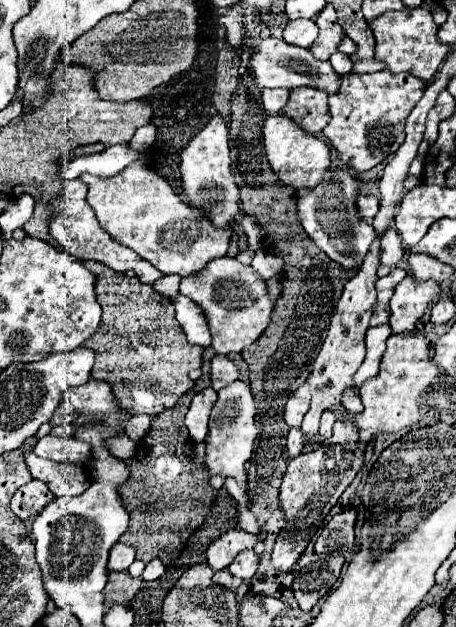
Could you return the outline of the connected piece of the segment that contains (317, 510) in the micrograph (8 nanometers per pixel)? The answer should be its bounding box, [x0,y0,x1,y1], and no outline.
[271,420,363,572]

